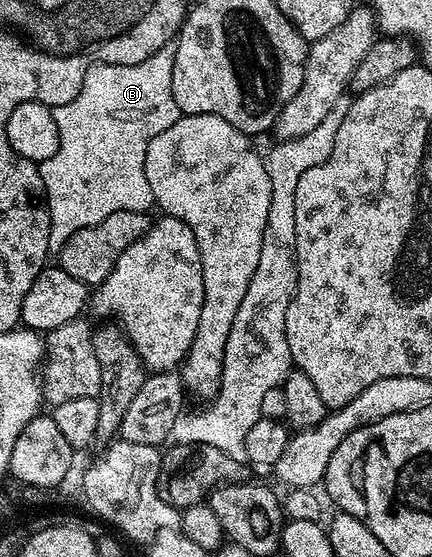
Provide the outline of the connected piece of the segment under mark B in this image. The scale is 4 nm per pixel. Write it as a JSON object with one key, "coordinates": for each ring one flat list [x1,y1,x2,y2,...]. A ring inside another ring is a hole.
{"coordinates":[[169,45,146,57,146,61,138,61,138,65,95,63,86,69,86,77,81,79,74,101,52,107,60,138,58,153,39,164,50,213,50,248,58,249,71,235,78,233,78,229,106,221,110,213,153,210,150,181,146,181,146,153,150,141,154,141,158,133,166,133,181,117,172,88,175,56,175,46]]}

